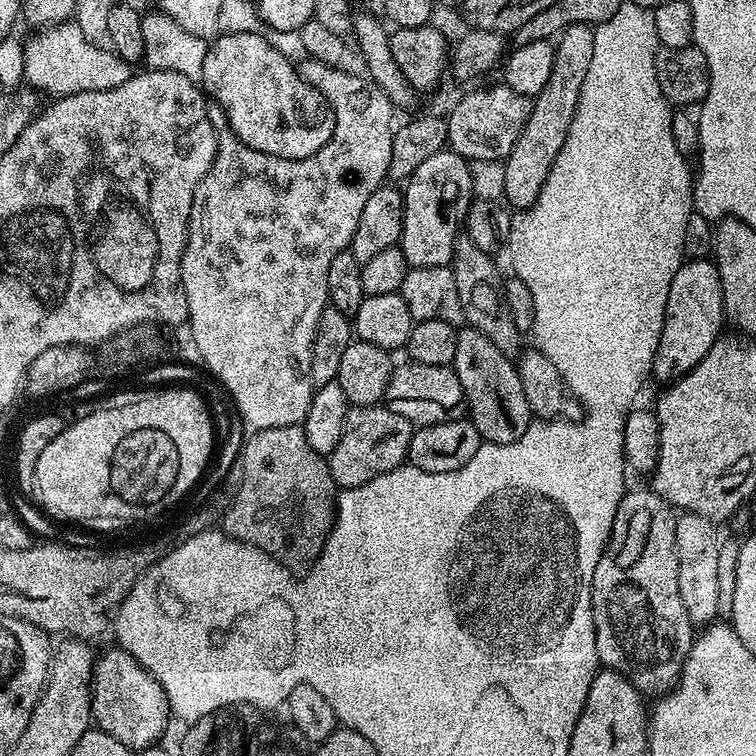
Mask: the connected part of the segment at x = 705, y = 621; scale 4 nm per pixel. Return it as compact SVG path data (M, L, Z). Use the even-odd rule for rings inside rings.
M681 513L676 519L675 538L678 554L678 594L682 594L682 606L686 606L686 614L694 626L708 626L717 619L716 611L720 608L722 587L717 575L718 550L721 537L716 537L715 523L704 516L692 513Z

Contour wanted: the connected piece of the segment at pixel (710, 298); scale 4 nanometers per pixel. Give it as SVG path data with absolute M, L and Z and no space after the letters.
M685 259L680 269L674 274L670 282L670 294L666 298L664 311L664 325L662 334L658 338L656 353L652 359L653 377L671 382L680 380L721 339L720 327L726 324L723 308L722 282L719 281L719 272L711 259Z

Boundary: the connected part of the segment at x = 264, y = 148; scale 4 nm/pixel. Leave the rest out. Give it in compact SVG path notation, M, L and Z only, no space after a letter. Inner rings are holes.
M217 35L205 47L200 80L207 95L216 99L215 107L224 112L232 133L262 154L301 160L318 154L330 142L334 118L328 99L301 78L297 65L286 59L267 35Z

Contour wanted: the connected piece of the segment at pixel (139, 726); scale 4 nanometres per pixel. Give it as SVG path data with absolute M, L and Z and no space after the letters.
M119 646L95 657L92 669L92 720L100 731L118 738L130 750L151 748L170 721L162 686L133 656Z

